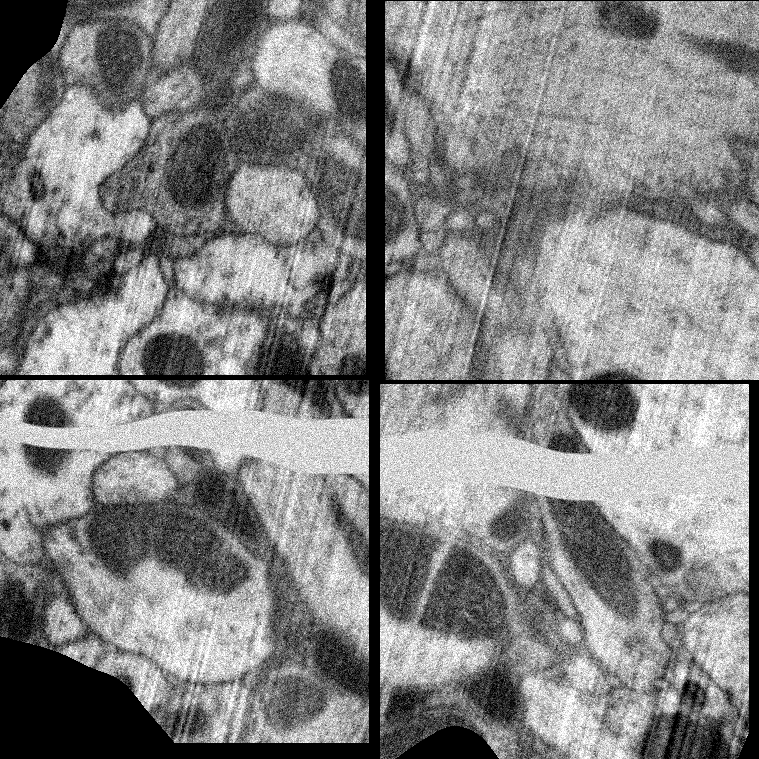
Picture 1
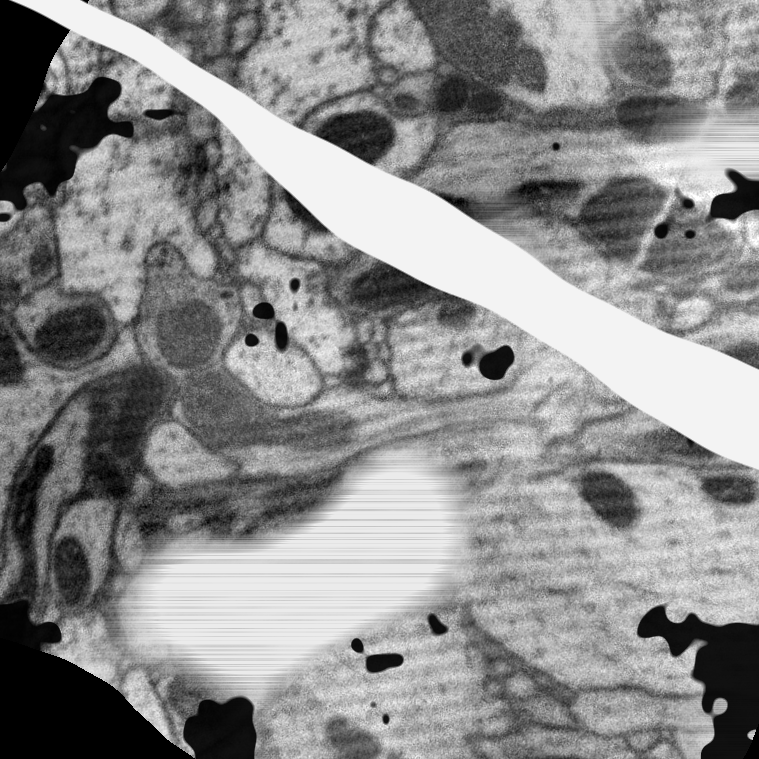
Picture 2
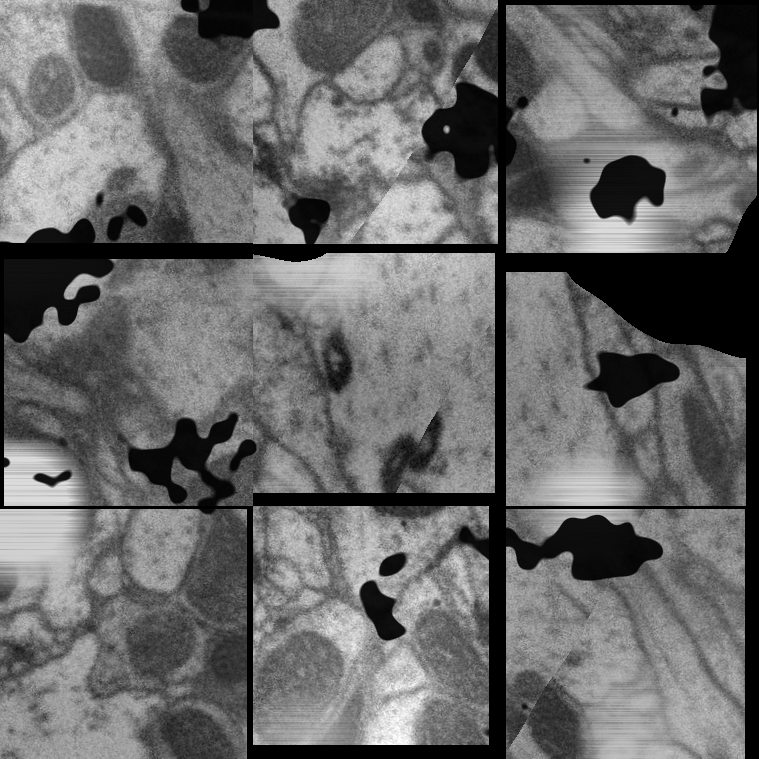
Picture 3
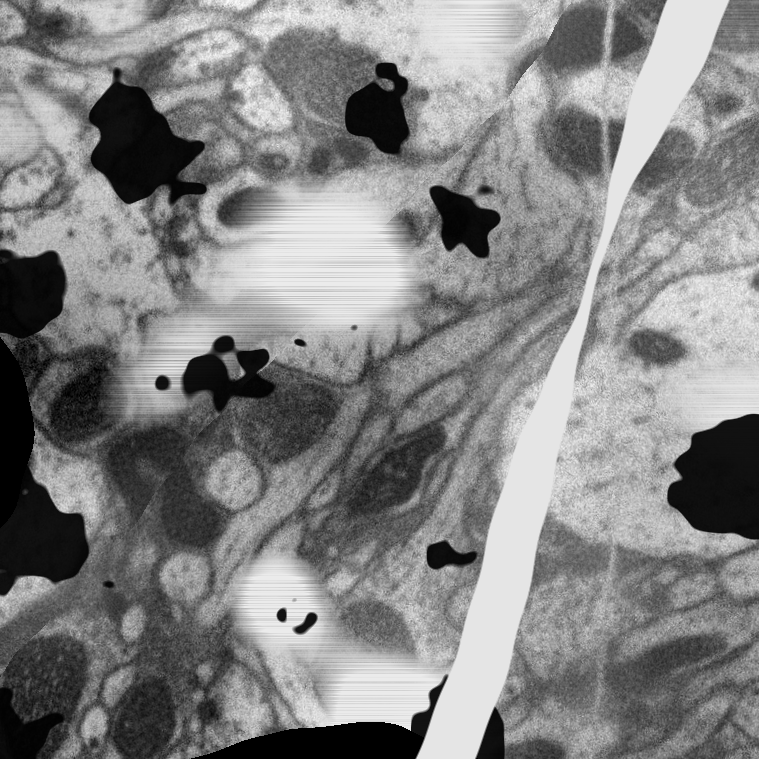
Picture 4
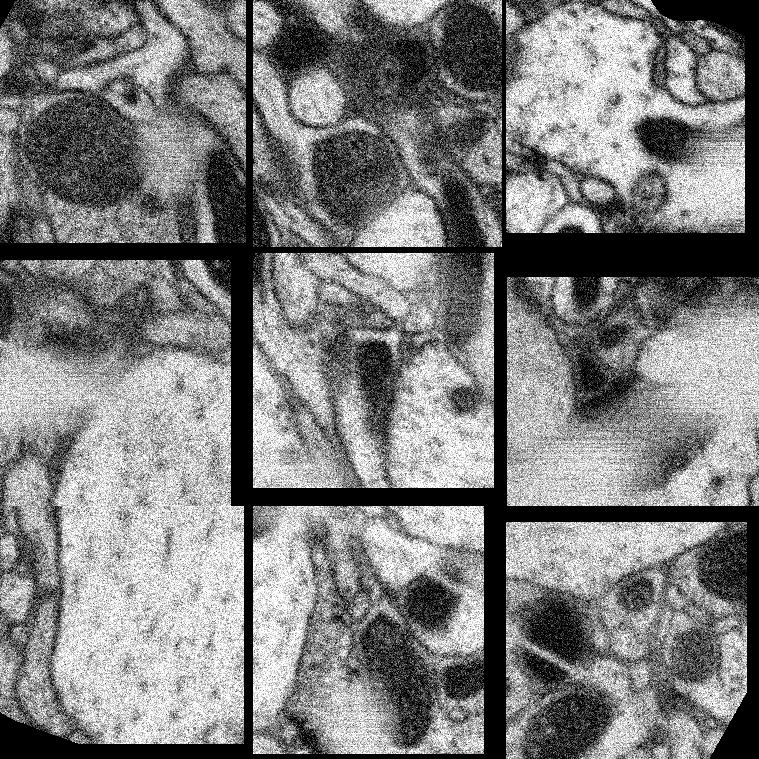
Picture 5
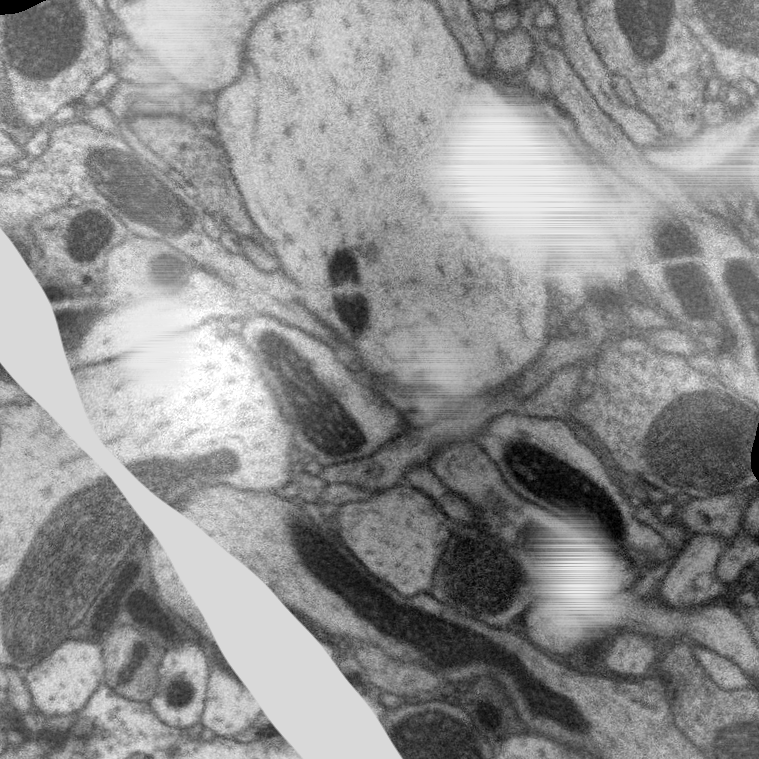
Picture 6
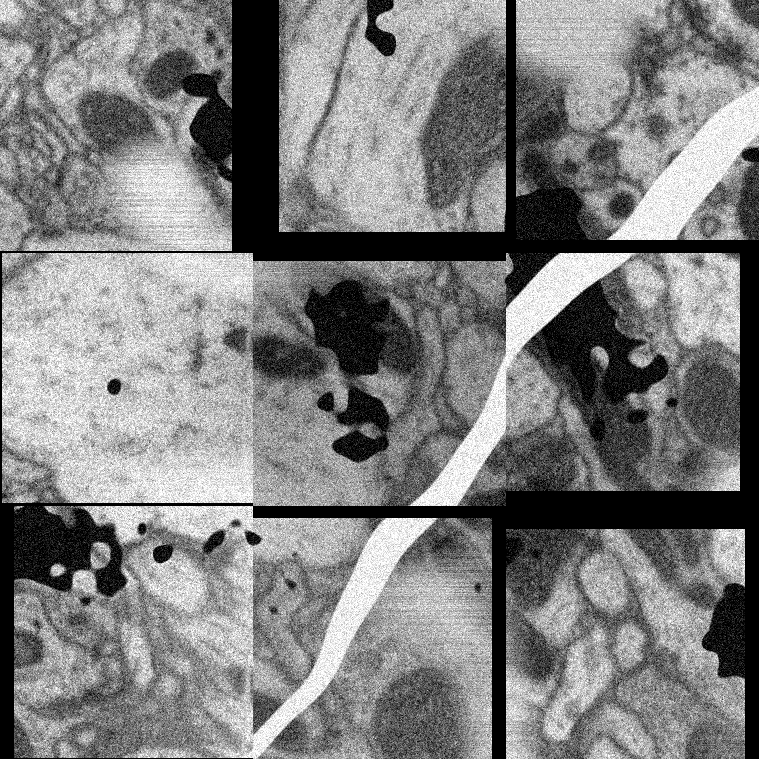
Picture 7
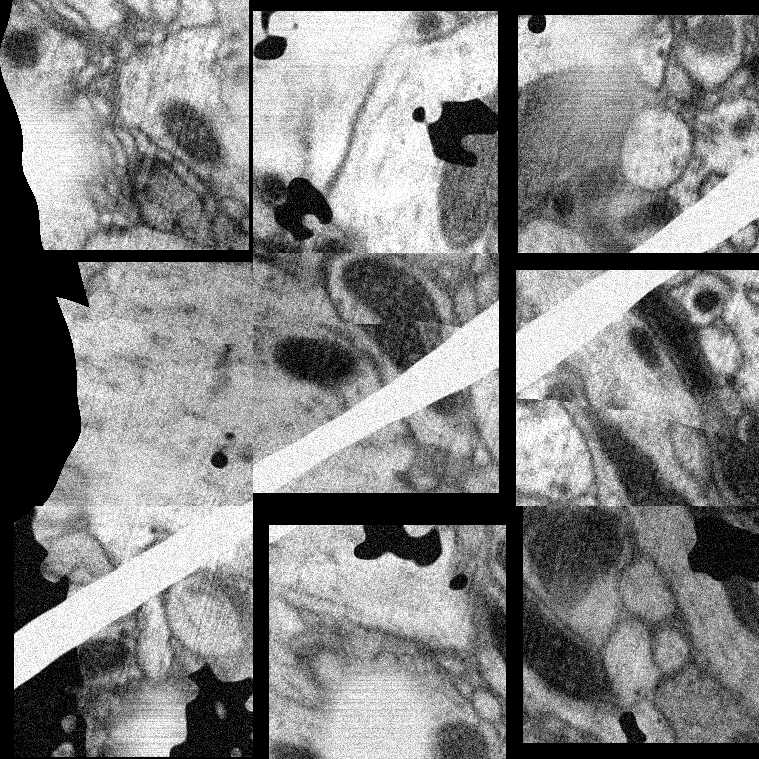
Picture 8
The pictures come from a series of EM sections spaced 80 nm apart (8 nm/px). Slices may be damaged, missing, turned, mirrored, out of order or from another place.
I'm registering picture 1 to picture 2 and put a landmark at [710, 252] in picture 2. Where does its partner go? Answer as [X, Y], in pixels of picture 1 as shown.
[486, 599]

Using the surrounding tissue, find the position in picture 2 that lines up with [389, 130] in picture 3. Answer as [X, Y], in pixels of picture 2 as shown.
[327, 45]

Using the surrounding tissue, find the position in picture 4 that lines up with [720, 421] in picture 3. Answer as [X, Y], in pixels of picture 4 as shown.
[749, 654]

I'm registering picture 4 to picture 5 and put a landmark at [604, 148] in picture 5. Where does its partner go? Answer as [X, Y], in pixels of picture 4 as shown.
[130, 219]

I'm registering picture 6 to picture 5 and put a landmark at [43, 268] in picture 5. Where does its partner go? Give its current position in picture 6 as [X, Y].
[674, 346]

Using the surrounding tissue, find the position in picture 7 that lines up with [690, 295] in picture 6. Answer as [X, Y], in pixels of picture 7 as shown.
[255, 697]

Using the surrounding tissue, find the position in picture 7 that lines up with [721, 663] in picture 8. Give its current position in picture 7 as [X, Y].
[683, 646]

